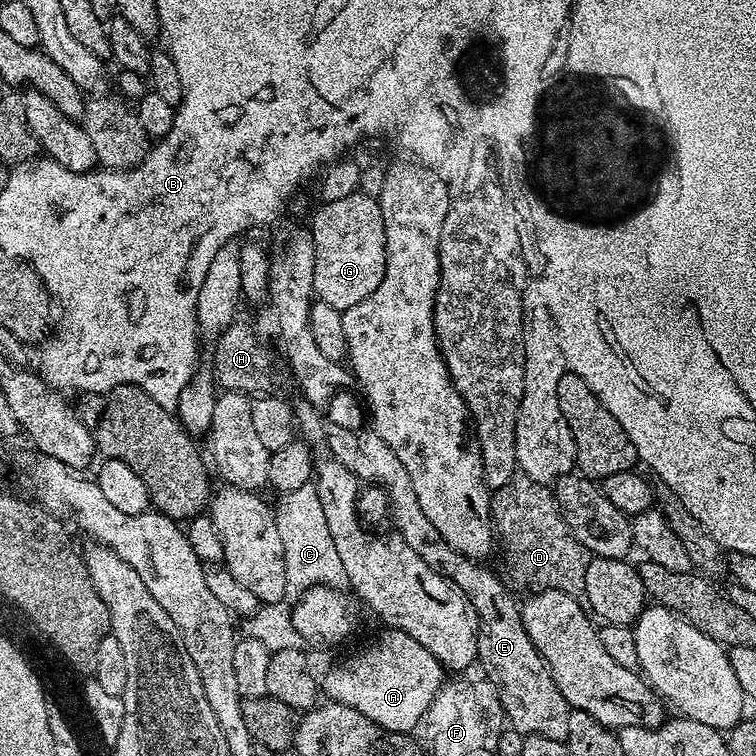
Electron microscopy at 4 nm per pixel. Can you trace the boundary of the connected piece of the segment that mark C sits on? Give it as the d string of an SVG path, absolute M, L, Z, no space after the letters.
M315 483L283 493L279 499L280 505L277 503L274 511L286 558L286 582L289 593L303 594L310 588L321 586L343 589L346 581L342 561L338 559L334 538L330 538L330 529L326 527L326 513L322 510Z

